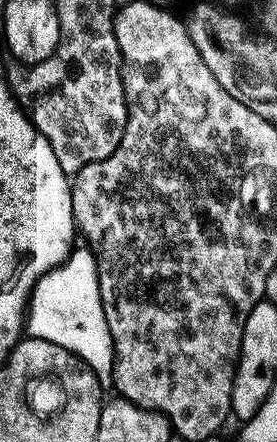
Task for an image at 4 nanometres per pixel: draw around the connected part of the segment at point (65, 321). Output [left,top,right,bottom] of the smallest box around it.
[24,248,114,391]

